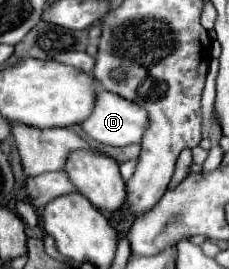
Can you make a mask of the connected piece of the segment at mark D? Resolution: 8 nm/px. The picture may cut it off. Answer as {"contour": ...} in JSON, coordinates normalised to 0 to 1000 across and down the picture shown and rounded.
{"contour":[[[424,327],[397,431],[345,454],[354,483],[406,520],[476,543],[555,543],[616,528],[642,476],[642,424],[563,372]]]}

